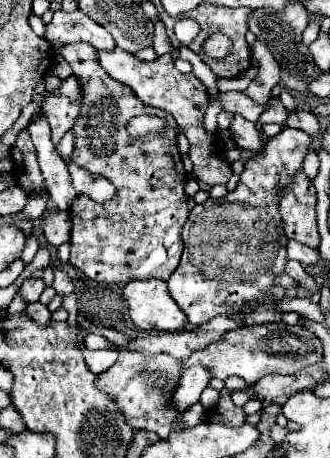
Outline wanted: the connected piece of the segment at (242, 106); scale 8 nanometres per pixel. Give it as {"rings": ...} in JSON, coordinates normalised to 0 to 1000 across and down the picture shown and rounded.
{"rings":[[[688,199],[688,203],[664,203],[658,207],[670,234],[682,242],[700,242],[700,247],[724,247],[736,251],[748,264],[767,264],[779,269],[785,264],[785,251],[809,238],[809,229],[779,229],[767,225],[742,203],[730,199]]]}

